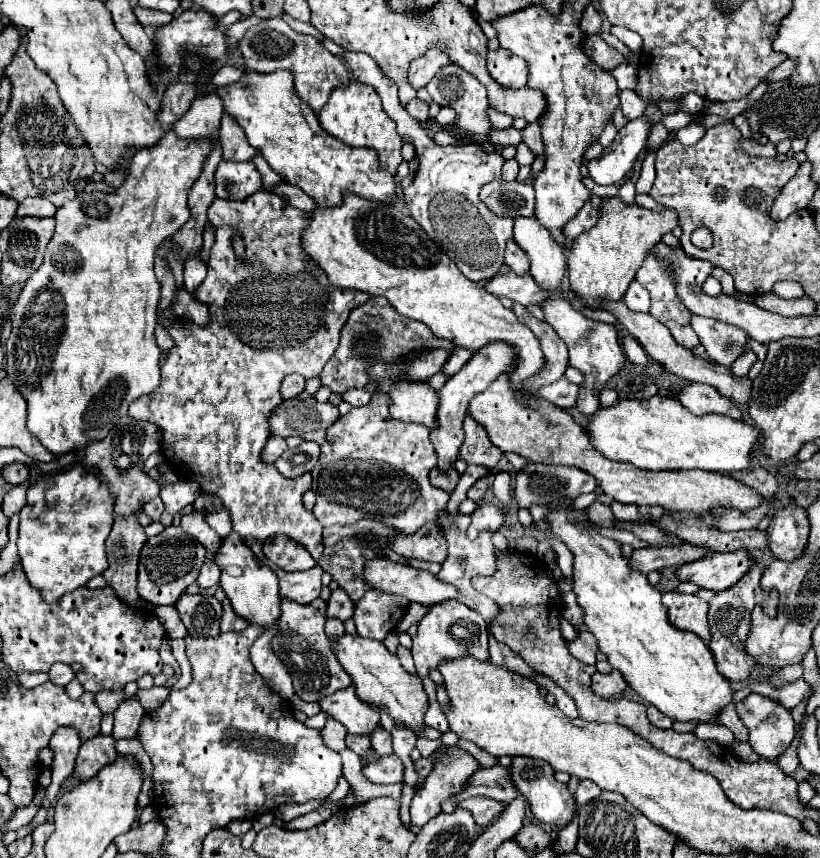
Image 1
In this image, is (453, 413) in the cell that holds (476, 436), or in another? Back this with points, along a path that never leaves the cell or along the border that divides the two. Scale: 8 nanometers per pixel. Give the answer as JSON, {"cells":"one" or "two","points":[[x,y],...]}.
{"cells":"two","points":[[460,457],[460,449],[465,439],[463,422],[465,421],[465,418],[468,415]]}

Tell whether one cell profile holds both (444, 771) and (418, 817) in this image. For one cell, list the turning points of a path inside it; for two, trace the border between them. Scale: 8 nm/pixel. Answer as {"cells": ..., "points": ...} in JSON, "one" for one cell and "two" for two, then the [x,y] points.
{"cells":"one","points":[[419,813]]}

